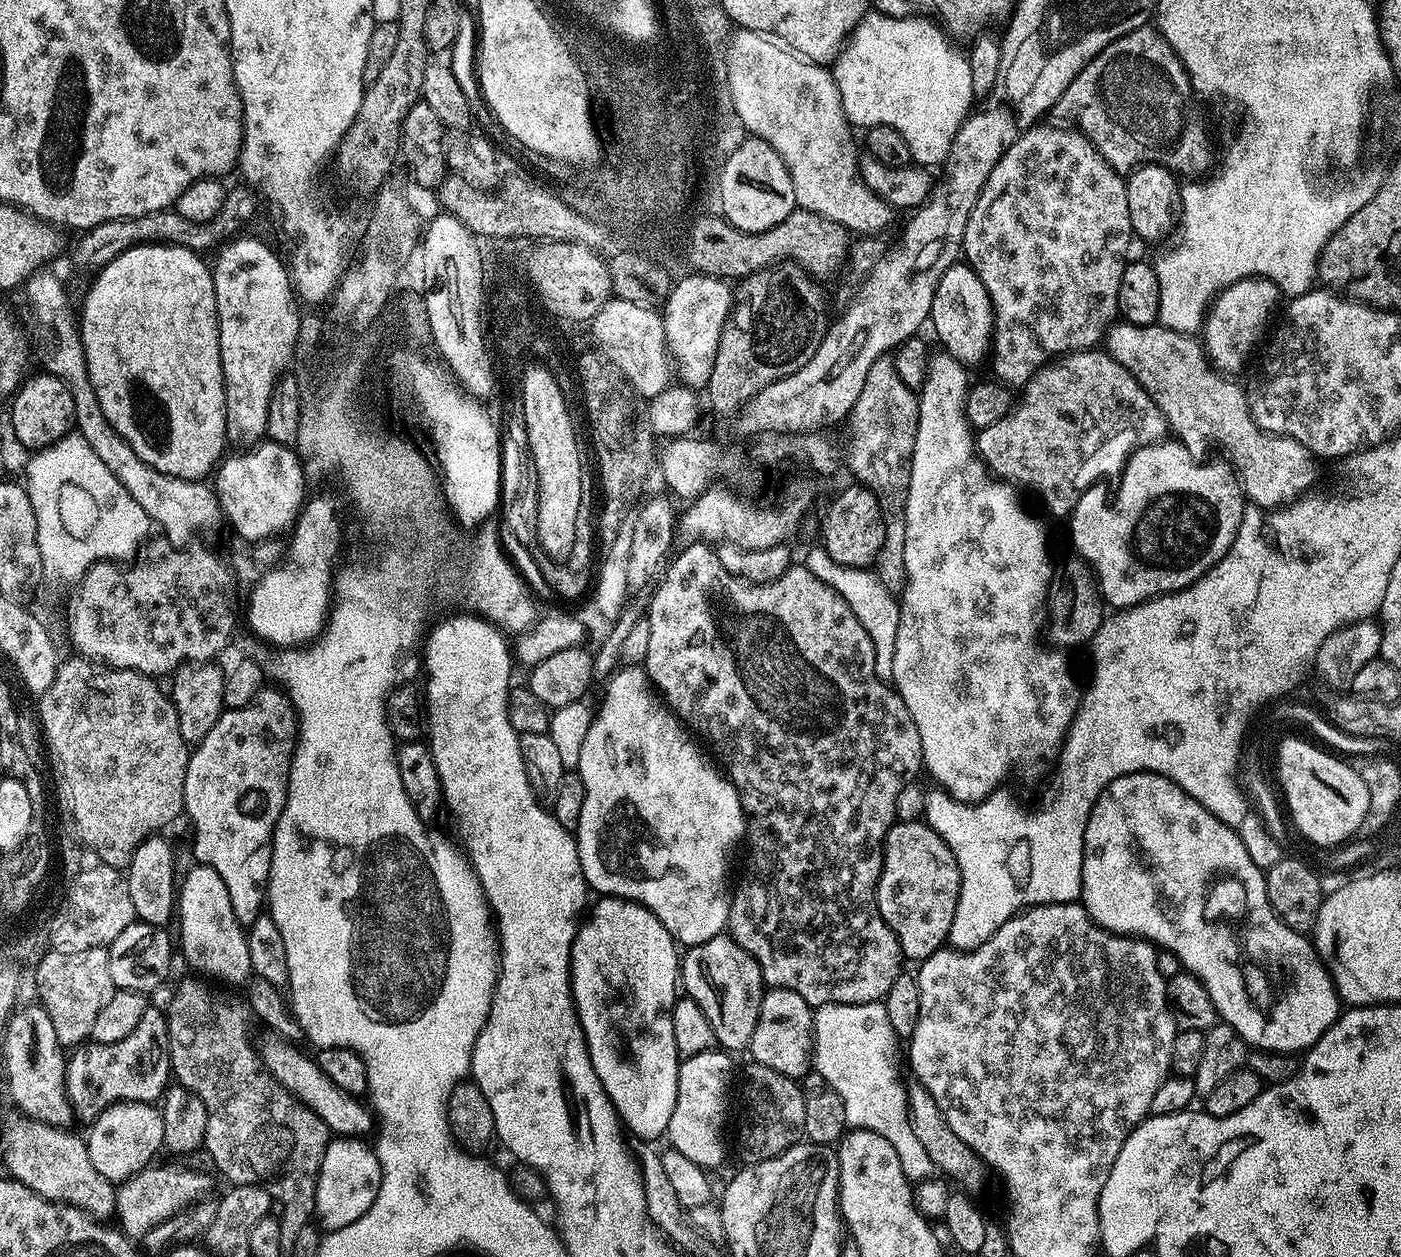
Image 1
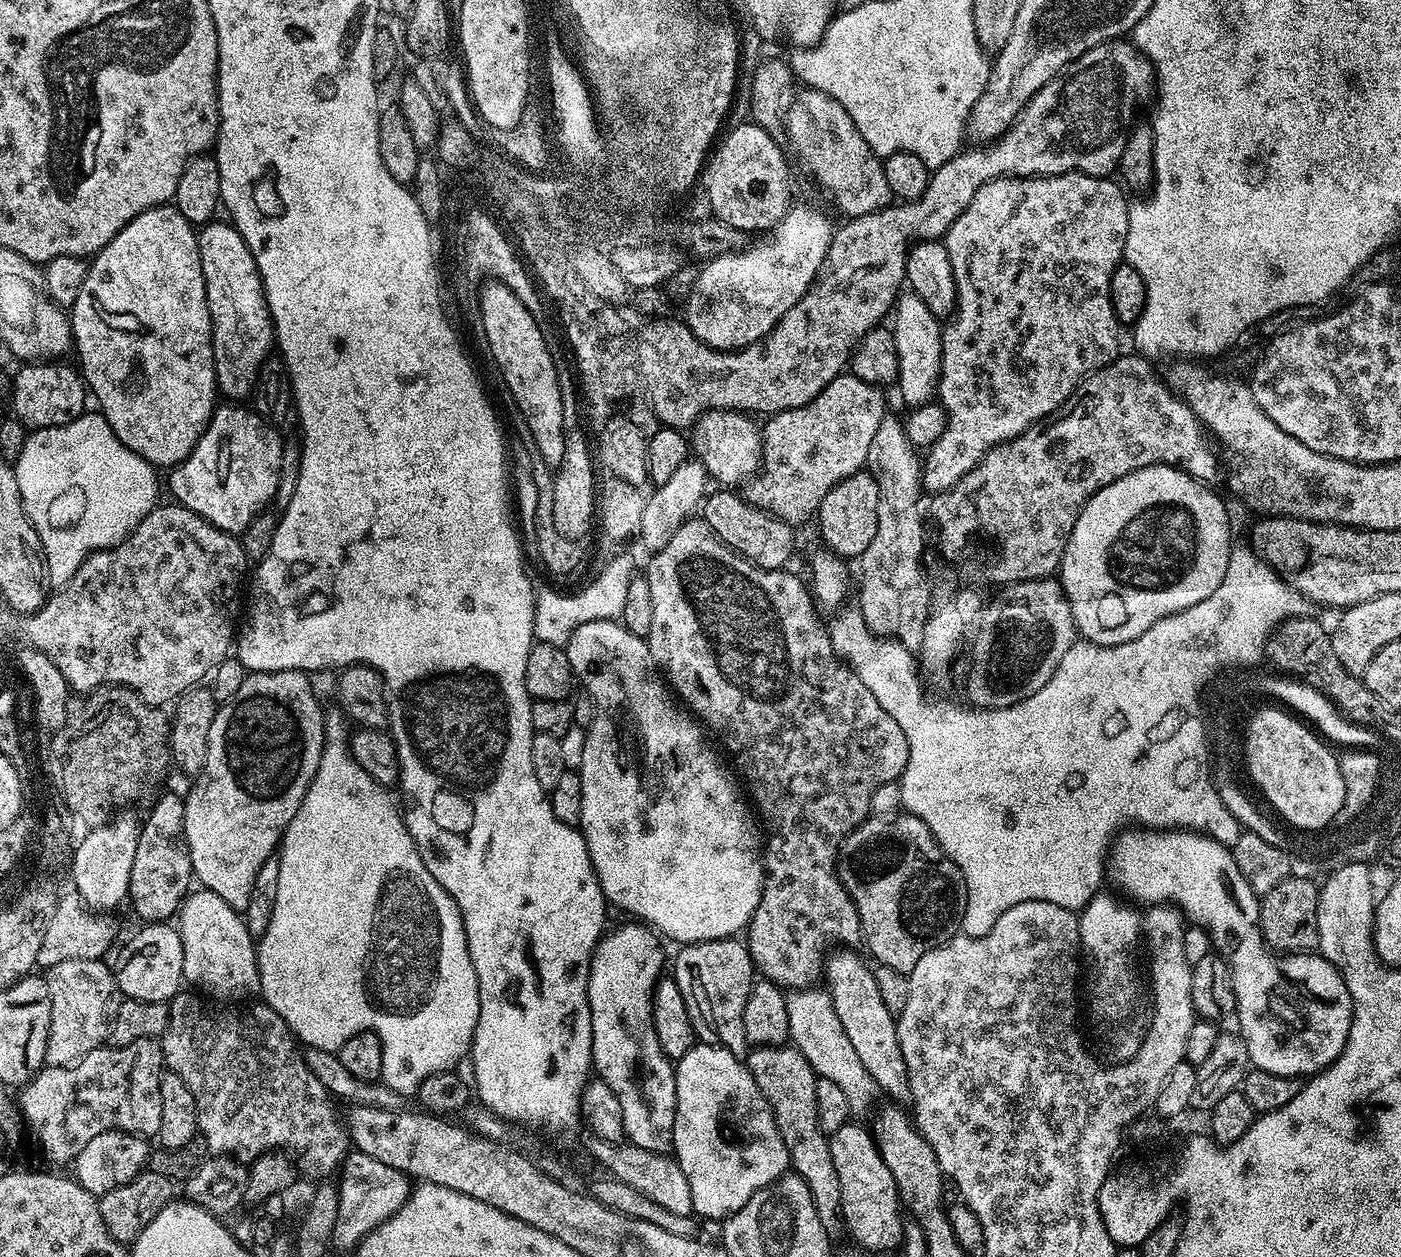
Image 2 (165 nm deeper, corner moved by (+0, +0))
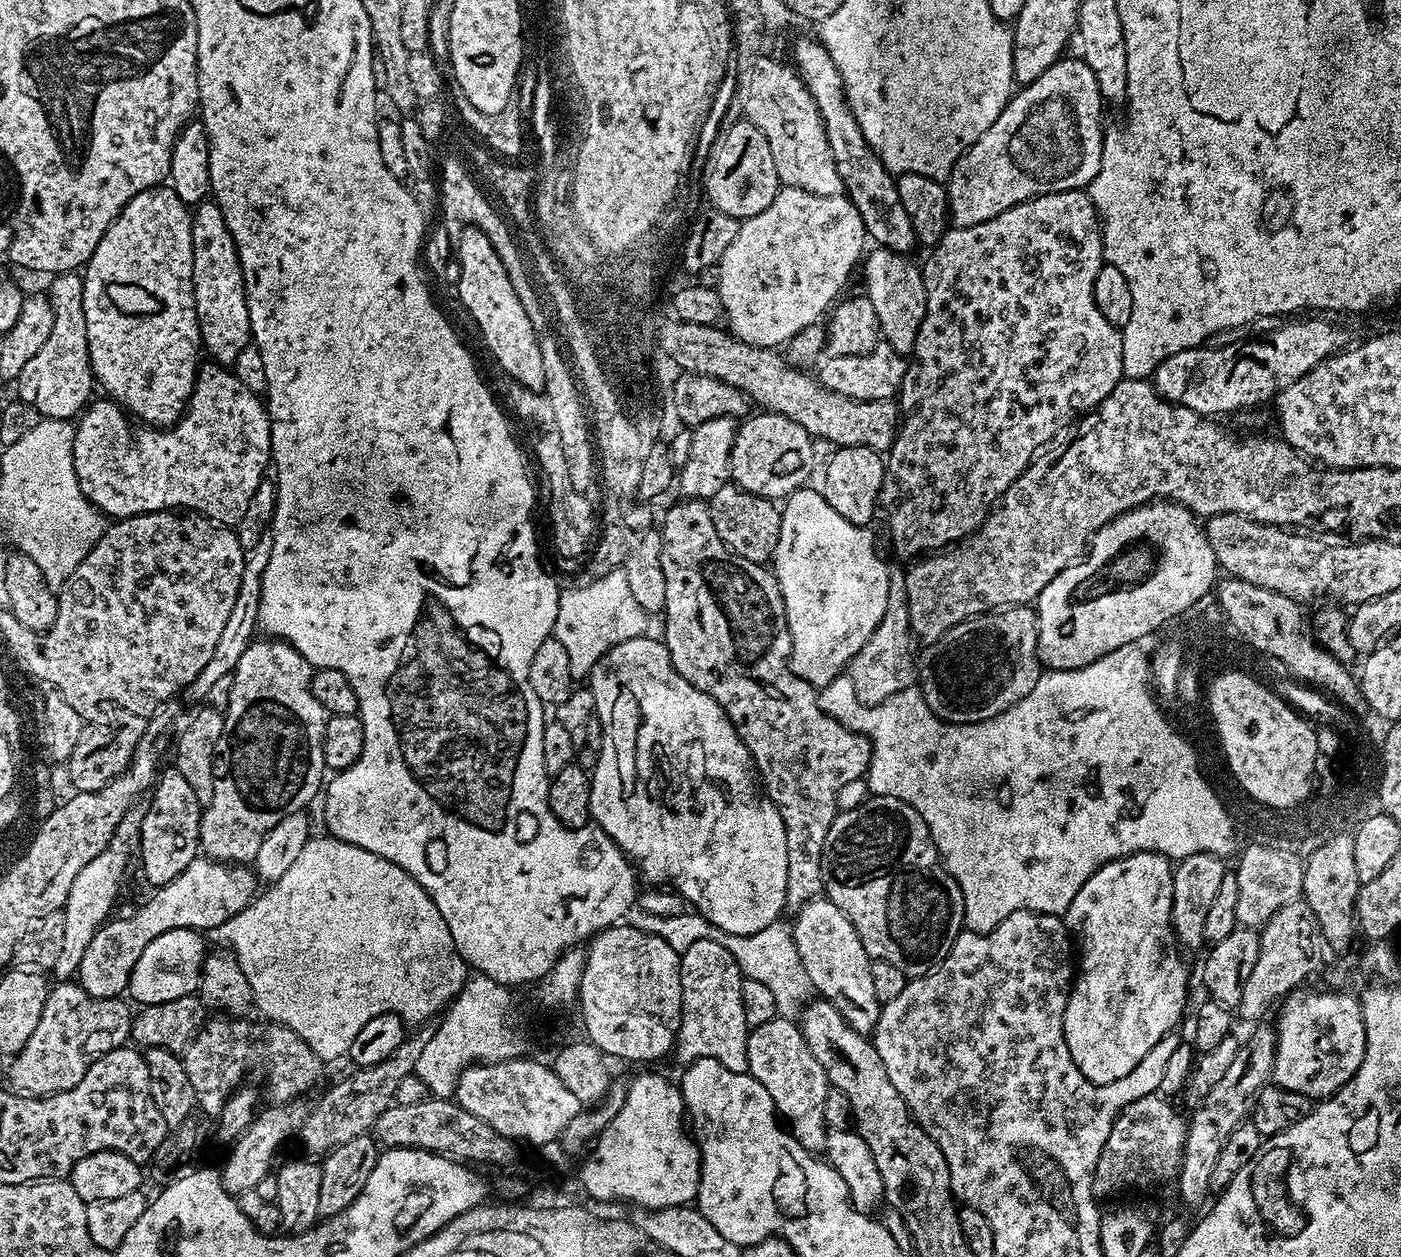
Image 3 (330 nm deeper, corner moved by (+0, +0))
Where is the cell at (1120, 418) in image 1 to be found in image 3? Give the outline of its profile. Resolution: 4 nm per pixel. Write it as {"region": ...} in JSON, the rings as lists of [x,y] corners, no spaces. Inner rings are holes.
{"region":[[[1121,378],[1118,386],[1114,386],[1112,393],[1101,402],[1099,408],[1087,413],[1079,421],[1079,424],[1081,424],[1080,429],[1076,432],[1076,437],[1061,450],[1060,457],[1057,460],[1048,461],[1044,454],[1033,456],[1032,461],[1028,463],[1028,469],[1000,497],[994,510],[992,510],[996,512],[989,511],[979,521],[975,532],[965,536],[962,540],[957,540],[955,544],[943,549],[939,554],[928,554],[923,558],[917,559],[913,563],[917,564],[909,572],[905,571],[903,573],[910,622],[912,623],[913,633],[919,639],[921,636],[922,639],[928,640],[928,642],[935,642],[939,636],[946,634],[948,628],[952,628],[955,624],[961,624],[963,620],[969,620],[971,616],[979,616],[981,612],[990,612],[994,608],[1002,608],[1010,604],[1031,605],[1036,597],[1039,596],[1041,590],[1063,568],[1067,568],[1069,564],[1081,559],[1082,553],[1087,549],[1098,529],[1106,526],[1114,517],[1120,516],[1123,512],[1128,512],[1131,508],[1138,508],[1142,504],[1151,504],[1157,498],[1182,504],[1185,508],[1189,508],[1191,512],[1195,512],[1197,517],[1200,518],[1221,516],[1227,512],[1233,512],[1239,516],[1249,516],[1251,520],[1260,520],[1263,524],[1278,524],[1281,526],[1310,525],[1308,516],[1294,516],[1298,512],[1292,510],[1292,508],[1274,508],[1274,504],[1268,504],[1268,500],[1274,500],[1276,494],[1282,490],[1284,478],[1292,470],[1302,470],[1302,462],[1298,462],[1301,453],[1297,452],[1291,444],[1287,442],[1275,444],[1268,436],[1248,436],[1244,441],[1240,441],[1238,437],[1231,436],[1226,429],[1219,428],[1216,425],[1219,423],[1215,419],[1200,416],[1194,410],[1190,410],[1181,404],[1173,404],[1171,399],[1164,397],[1163,400],[1148,383],[1149,381],[1144,378]]]}

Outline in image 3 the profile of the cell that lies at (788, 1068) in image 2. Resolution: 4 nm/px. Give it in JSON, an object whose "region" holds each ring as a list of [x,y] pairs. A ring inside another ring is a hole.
{"region":[[[792,1018],[762,1022],[762,1026],[749,1031],[748,1039],[752,1041],[752,1048],[746,1046],[746,1054],[752,1052],[752,1065],[748,1067],[747,1075],[753,1078],[760,1076],[757,1082],[766,1086],[768,1099],[774,1102],[777,1113],[798,1146],[805,1148],[809,1154],[823,1153],[828,1147],[829,1130],[824,1115],[830,1085],[826,1070],[818,1058],[810,1054],[810,1046],[800,1033],[799,1023]]]}

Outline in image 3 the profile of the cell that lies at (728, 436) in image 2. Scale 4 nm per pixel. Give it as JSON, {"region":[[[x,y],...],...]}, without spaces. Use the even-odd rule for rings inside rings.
{"region":[[[767,410],[756,413],[745,417],[737,425],[730,478],[748,493],[771,500],[784,500],[809,481],[808,466],[814,460],[814,440],[804,427],[786,415]]]}

